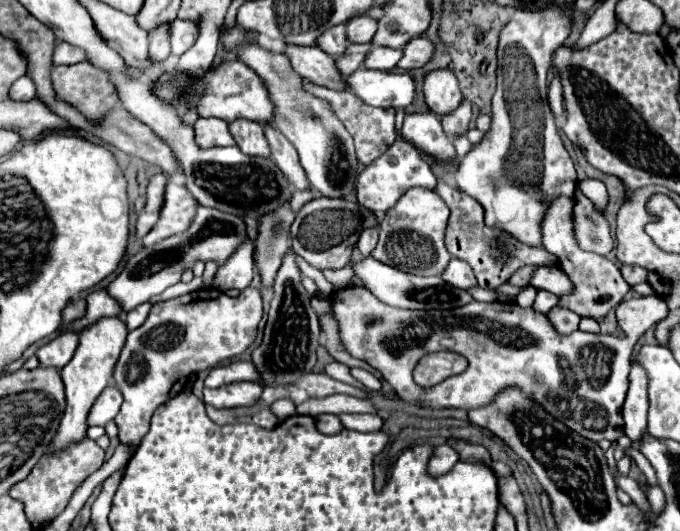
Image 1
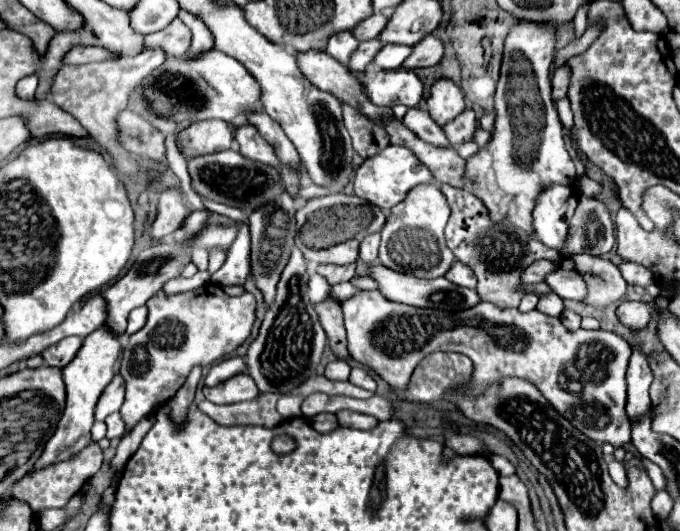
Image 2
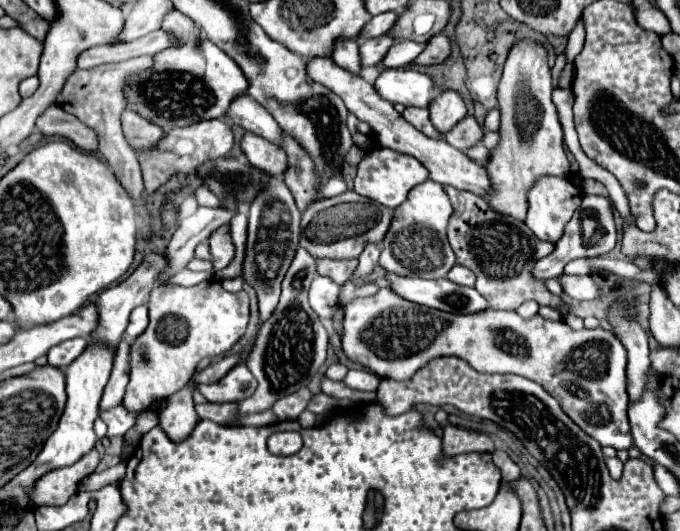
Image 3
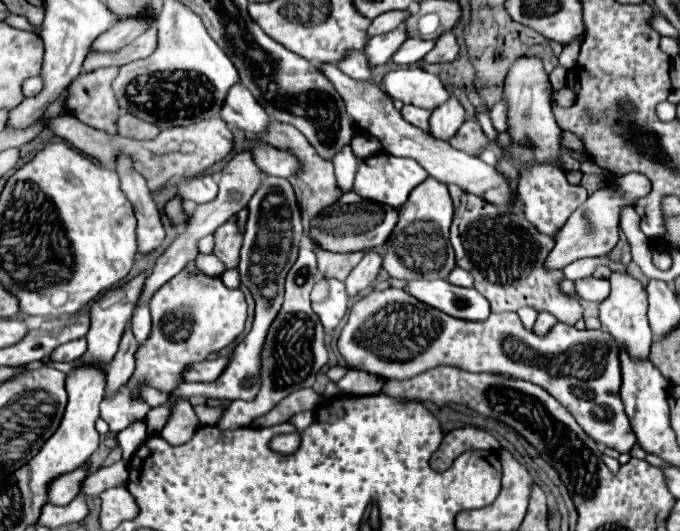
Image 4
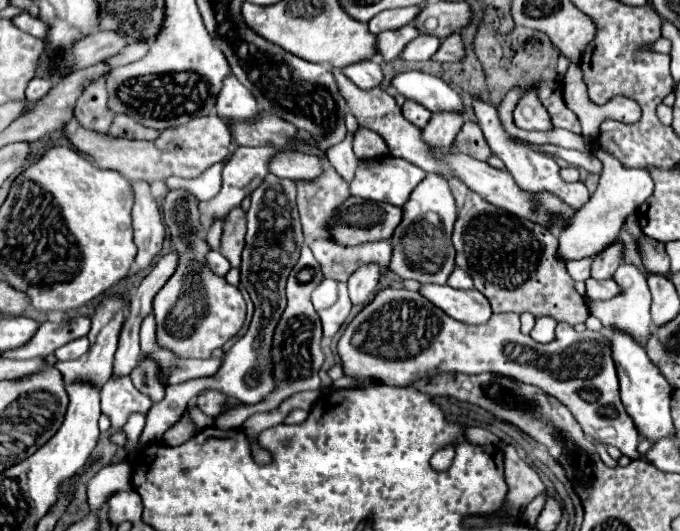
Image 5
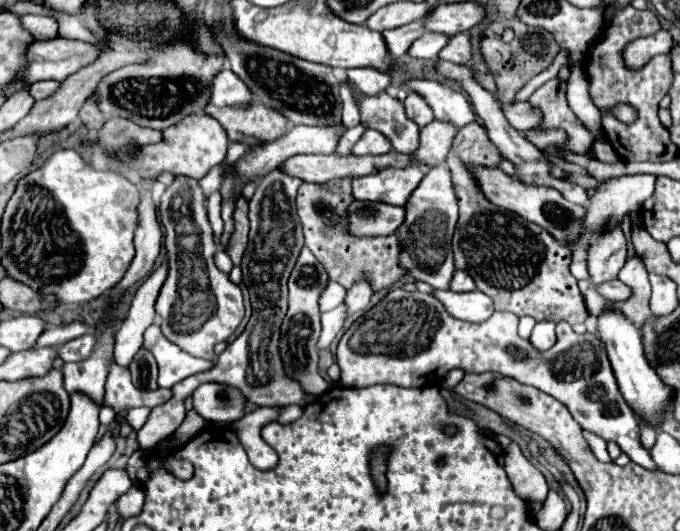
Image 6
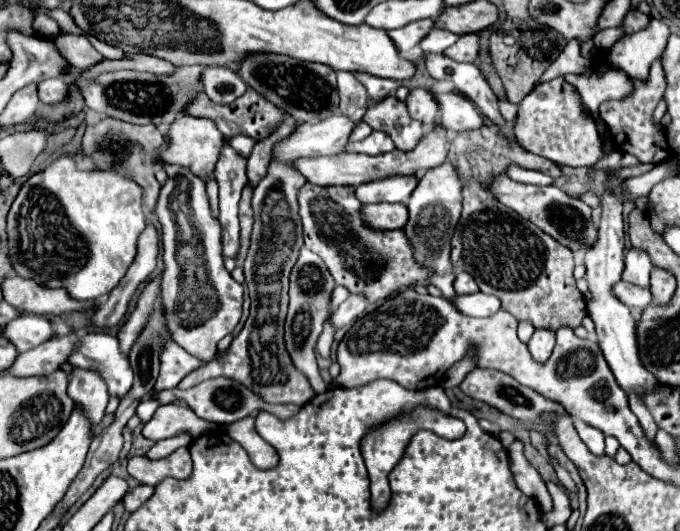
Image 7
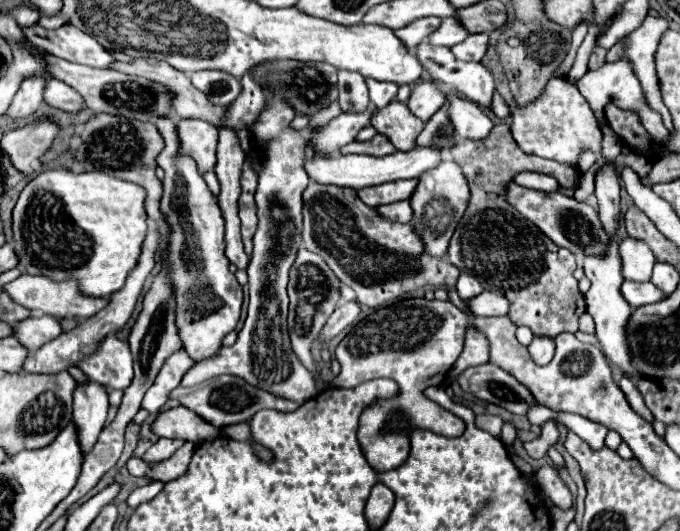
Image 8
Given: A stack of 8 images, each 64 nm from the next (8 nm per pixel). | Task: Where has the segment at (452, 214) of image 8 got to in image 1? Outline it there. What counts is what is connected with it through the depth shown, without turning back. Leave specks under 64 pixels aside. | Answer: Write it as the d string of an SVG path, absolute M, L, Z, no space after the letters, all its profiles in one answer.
M408 190L394 208L380 220L380 240L372 252L376 260L416 276L442 274L450 262L444 246L444 230L448 220L448 206L432 190Z

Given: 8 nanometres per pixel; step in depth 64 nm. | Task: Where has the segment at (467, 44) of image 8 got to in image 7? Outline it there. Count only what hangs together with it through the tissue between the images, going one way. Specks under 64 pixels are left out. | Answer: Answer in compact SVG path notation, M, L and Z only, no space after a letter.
M462 34L456 44L444 50L444 56L456 62L474 62L478 54L478 36L476 34Z

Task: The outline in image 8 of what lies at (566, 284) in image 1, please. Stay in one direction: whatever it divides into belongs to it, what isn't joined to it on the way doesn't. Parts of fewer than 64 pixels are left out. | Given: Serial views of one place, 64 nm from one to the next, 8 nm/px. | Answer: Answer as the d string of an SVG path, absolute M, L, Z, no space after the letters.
M624 282L622 296L632 308L640 308L664 298L664 294L652 282Z

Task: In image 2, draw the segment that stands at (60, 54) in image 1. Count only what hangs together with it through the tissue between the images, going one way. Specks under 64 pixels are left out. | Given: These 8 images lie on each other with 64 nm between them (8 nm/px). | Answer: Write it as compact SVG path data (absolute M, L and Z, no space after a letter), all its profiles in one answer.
M72 46L70 52L64 54L64 64L86 64L86 62L100 62L104 58L116 56L114 52L106 50L106 48L94 48L94 46Z

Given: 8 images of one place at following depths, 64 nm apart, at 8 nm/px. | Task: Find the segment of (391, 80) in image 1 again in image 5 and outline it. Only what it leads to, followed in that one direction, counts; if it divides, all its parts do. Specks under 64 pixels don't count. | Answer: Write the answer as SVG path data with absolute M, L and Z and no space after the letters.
M402 72L394 76L392 88L396 94L404 96L406 100L418 102L430 112L440 112L440 110L458 110L464 112L462 100L456 94L454 88L450 88L442 78L426 74L426 72Z

